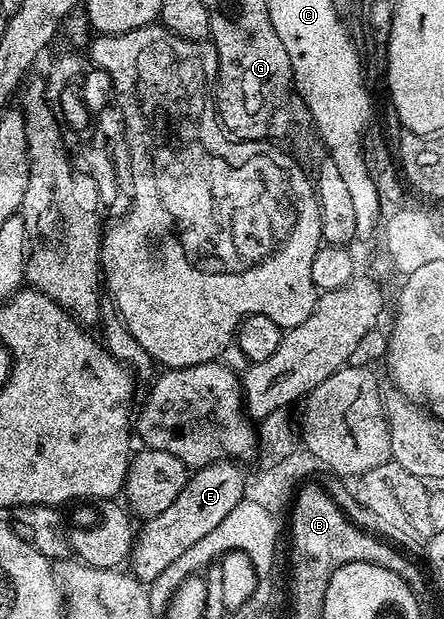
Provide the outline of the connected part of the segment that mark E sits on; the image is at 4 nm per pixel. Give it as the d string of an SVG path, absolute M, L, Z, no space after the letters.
M231 460L211 462L208 466L200 466L188 477L185 488L161 512L161 516L146 519L140 532L134 535L129 555L129 570L142 583L149 584L165 572L168 564L173 564L177 556L182 556L188 548L193 548L197 540L202 540L208 532L213 532L237 504L244 501L243 487L245 475L238 470L236 463Z

